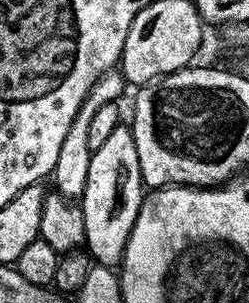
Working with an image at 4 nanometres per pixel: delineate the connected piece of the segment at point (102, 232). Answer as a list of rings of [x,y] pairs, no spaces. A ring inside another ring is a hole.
[[[121,125],[109,133],[101,149],[91,152],[89,177],[81,196],[85,217],[85,250],[96,264],[112,269],[122,264],[125,245],[144,198],[145,184],[137,161],[137,145],[130,126]]]

